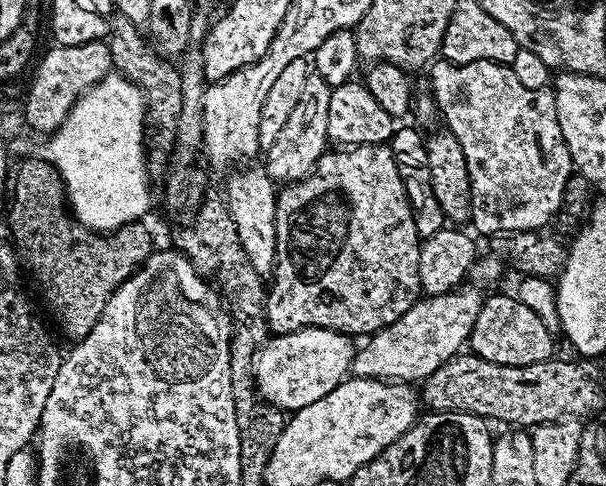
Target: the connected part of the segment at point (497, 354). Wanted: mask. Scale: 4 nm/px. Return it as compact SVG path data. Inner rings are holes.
M489 295L478 314L478 322L474 322L470 348L475 355L486 358L486 362L498 362L502 366L534 366L534 362L553 359L552 338L554 332L515 295Z

